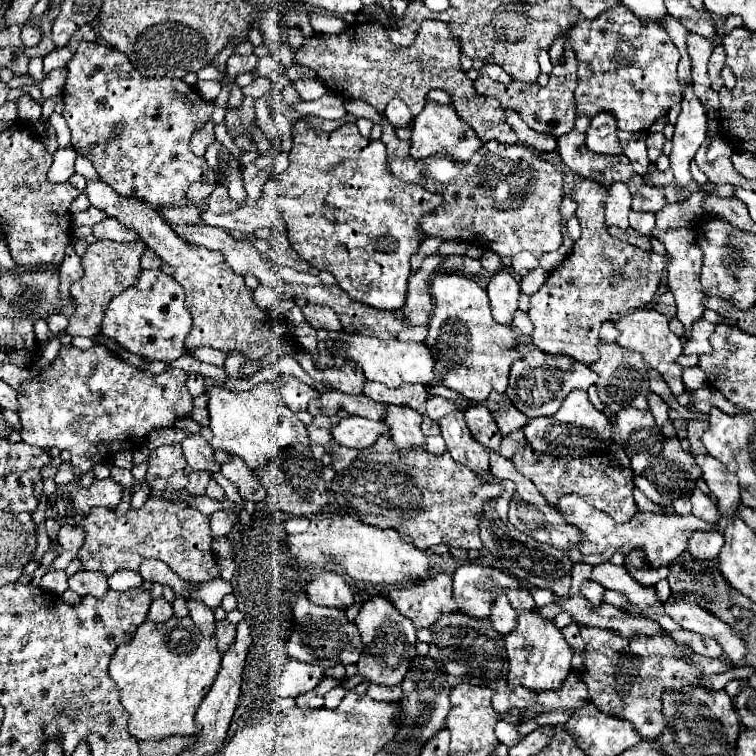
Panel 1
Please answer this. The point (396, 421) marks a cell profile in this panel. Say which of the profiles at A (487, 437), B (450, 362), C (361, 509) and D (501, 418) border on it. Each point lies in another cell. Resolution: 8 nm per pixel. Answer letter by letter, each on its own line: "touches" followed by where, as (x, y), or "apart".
A: apart
B: apart
C: touches (403, 448)
D: apart

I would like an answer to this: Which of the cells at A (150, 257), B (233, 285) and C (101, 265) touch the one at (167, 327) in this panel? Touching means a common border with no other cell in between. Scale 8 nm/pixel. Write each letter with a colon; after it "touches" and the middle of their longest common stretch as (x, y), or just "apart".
A: touches (154, 269)
B: touches (186, 306)
C: touches (115, 296)

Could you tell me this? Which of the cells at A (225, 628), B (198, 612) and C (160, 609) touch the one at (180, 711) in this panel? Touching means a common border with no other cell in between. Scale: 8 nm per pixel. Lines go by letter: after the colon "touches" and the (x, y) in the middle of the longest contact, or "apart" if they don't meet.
A: touches (216, 645)
B: touches (198, 627)
C: touches (159, 622)

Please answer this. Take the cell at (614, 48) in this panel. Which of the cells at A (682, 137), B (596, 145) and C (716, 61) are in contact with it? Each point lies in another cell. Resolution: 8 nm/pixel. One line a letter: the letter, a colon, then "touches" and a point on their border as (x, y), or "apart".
A: touches (681, 94)
B: touches (610, 114)
C: apart

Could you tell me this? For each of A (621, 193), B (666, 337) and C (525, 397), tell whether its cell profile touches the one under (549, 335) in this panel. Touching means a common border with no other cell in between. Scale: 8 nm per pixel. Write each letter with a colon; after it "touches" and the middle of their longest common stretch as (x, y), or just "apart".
A: touches (604, 207)
B: touches (635, 309)
C: touches (558, 354)

